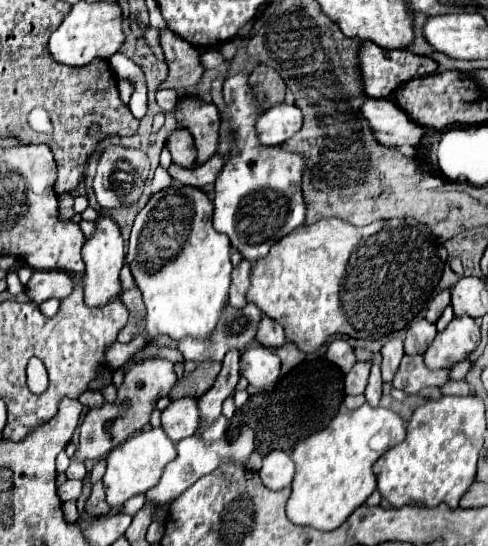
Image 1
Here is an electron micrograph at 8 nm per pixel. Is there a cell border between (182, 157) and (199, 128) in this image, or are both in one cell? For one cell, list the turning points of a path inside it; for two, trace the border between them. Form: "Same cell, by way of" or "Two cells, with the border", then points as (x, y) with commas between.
Two cells, with the border (178, 127), (185, 128), (188, 132), (190, 132), (190, 134), (192, 134), (192, 138), (195, 142), (195, 149), (197, 150), (197, 165)

